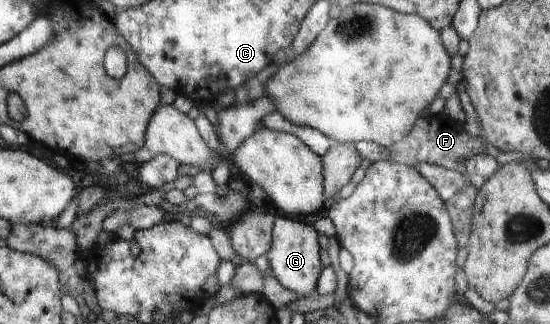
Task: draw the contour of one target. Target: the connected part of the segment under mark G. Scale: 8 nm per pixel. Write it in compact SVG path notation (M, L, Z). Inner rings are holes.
M275 216L273 224L273 240L267 257L269 260L269 268L272 274L276 277L276 280L296 292L298 296L303 298L308 297L310 292L316 291L318 287L318 276L320 276L320 246L318 246L318 240L316 240L316 230L312 226L306 226L306 224L300 224L300 222L294 222L294 220L288 220L288 218L280 218Z

